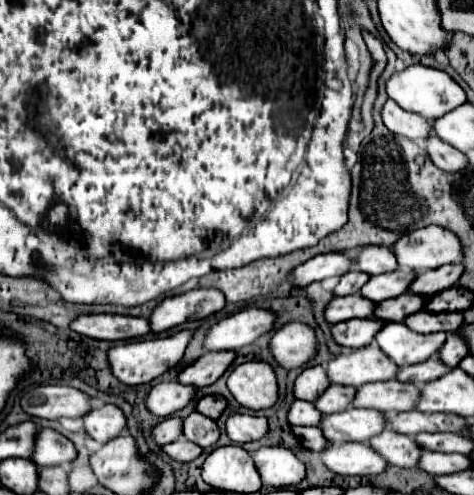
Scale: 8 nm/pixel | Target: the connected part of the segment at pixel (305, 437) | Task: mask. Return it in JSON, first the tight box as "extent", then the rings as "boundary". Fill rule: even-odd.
{"extent":[292,426,328,452],"boundary":[[[294,426],[292,428],[292,434],[310,450],[314,452],[320,452],[324,450],[324,446],[328,446],[328,440],[324,438],[322,430],[320,428],[302,428],[302,426]]]}

